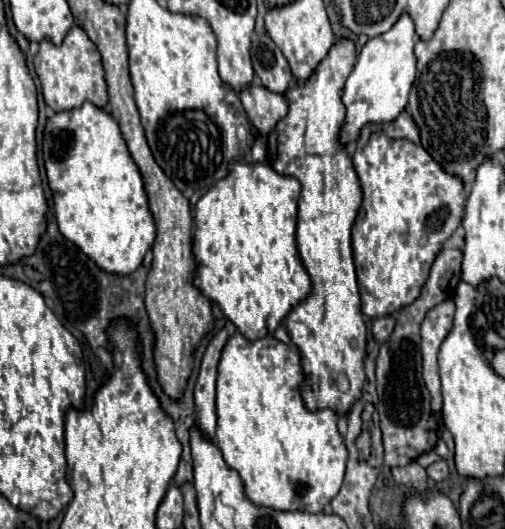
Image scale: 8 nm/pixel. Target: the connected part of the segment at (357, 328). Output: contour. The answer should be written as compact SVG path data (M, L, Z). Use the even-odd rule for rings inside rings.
M336 38L334 46L330 48L328 56L316 66L312 76L304 84L292 84L284 98L288 102L288 114L276 124L276 128L268 136L268 154L270 164L276 172L286 176L296 176L302 184L300 200L298 200L298 228L296 228L296 242L302 264L312 280L310 294L298 302L286 316L286 328L292 336L292 342L302 352L302 368L306 372L304 402L310 410L332 408L338 414L350 410L352 402L360 398L362 382L366 380L364 374L364 356L366 356L366 324L360 310L360 292L356 284L354 260L352 260L352 244L350 244L350 230L356 220L362 202L362 190L358 174L352 166L348 156L346 144L340 142L340 128L346 118L346 108L342 102L342 90L348 74L356 64L356 44L348 38ZM340 374L346 374L348 388L342 390L338 386Z

